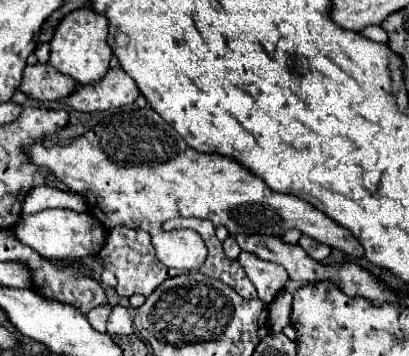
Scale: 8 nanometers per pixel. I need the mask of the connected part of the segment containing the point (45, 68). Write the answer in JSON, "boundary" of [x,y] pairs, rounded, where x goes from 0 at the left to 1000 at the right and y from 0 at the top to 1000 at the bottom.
{"boundary":[[[90,177],[86,188],[66,188],[56,199],[46,250],[90,284],[149,284],[169,272],[188,239],[193,233],[178,216],[159,216],[120,177]]]}

